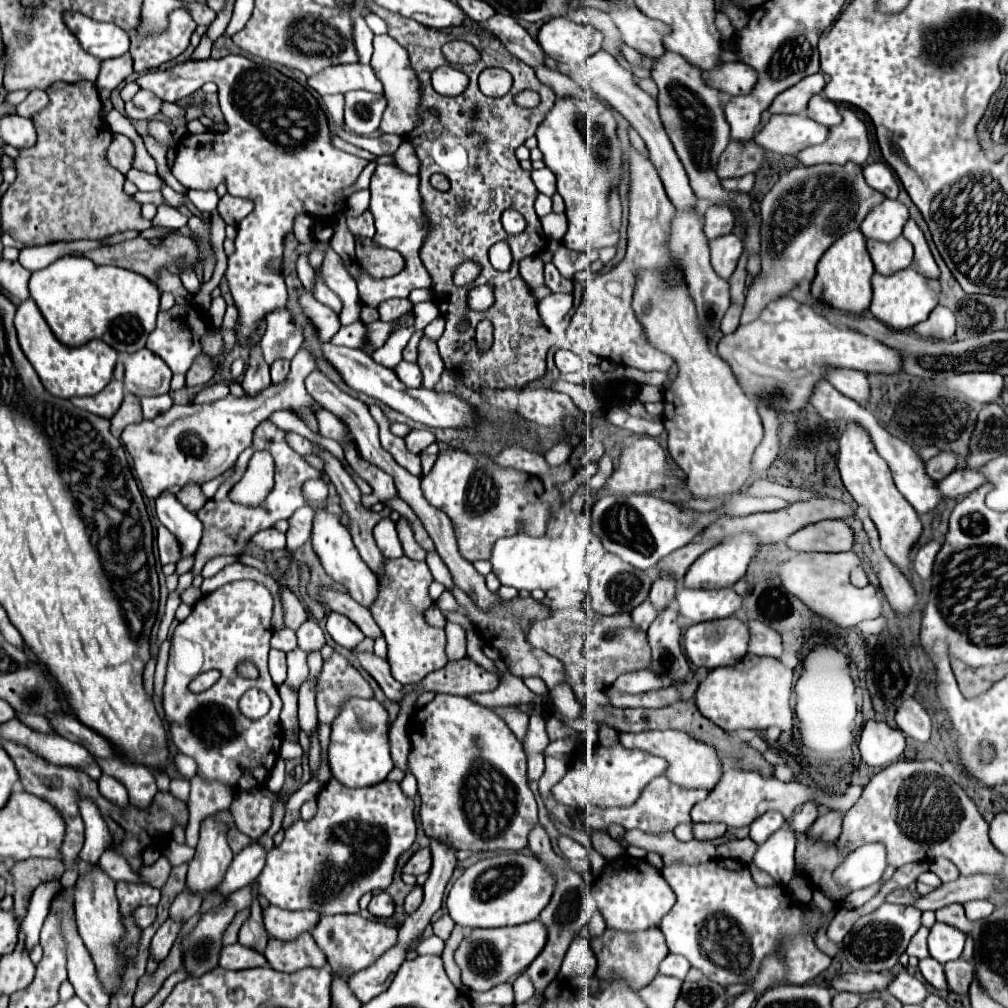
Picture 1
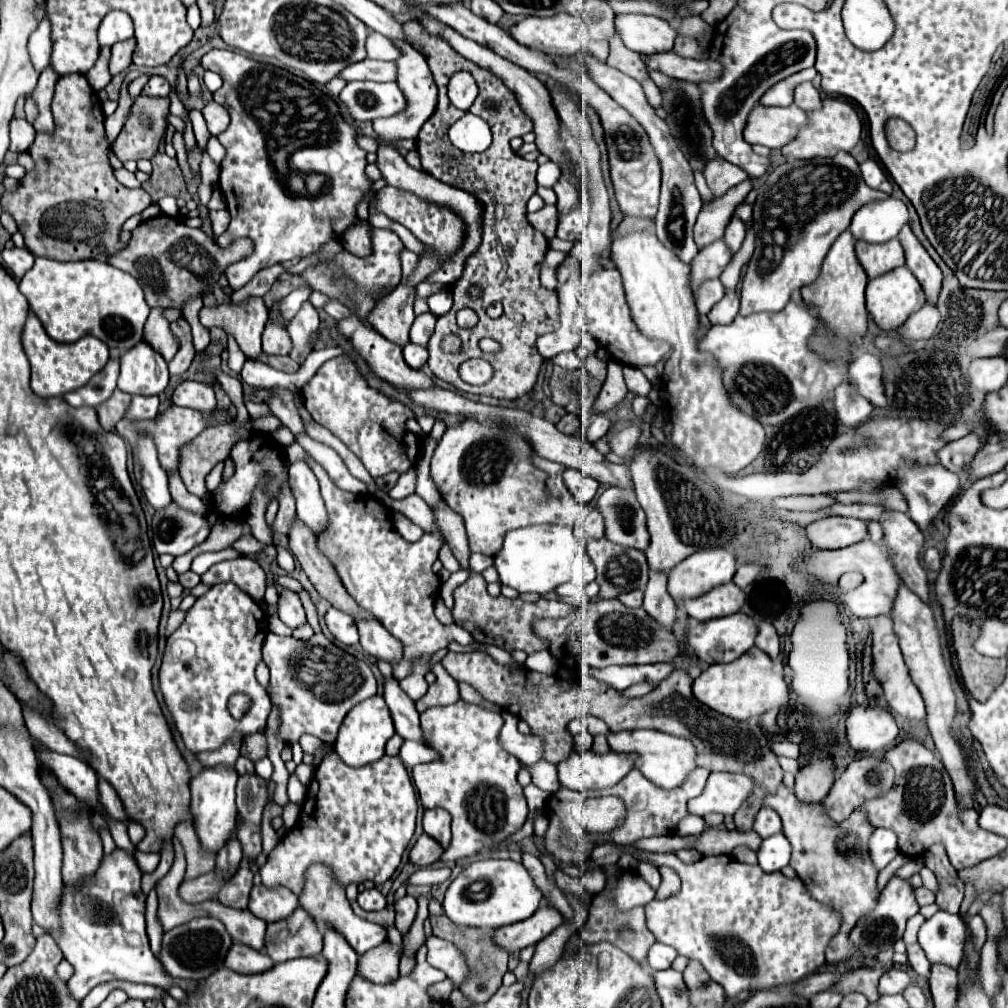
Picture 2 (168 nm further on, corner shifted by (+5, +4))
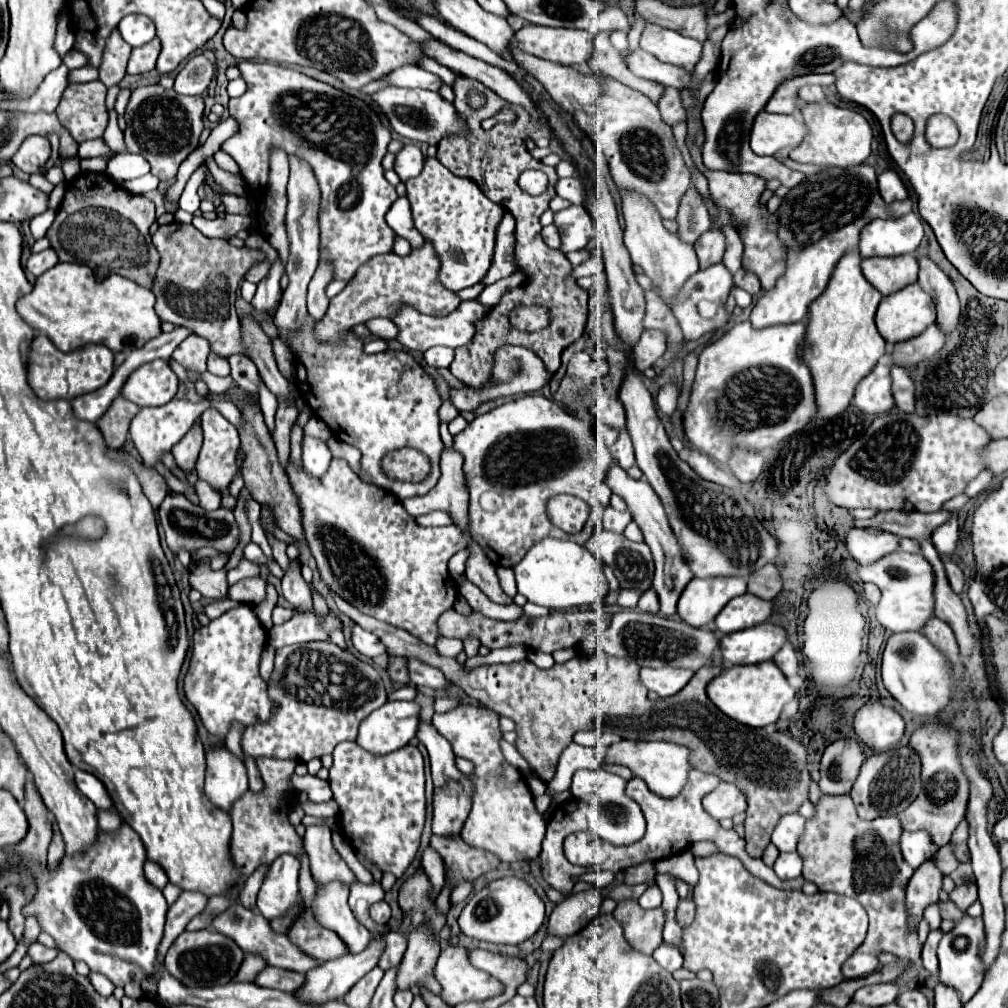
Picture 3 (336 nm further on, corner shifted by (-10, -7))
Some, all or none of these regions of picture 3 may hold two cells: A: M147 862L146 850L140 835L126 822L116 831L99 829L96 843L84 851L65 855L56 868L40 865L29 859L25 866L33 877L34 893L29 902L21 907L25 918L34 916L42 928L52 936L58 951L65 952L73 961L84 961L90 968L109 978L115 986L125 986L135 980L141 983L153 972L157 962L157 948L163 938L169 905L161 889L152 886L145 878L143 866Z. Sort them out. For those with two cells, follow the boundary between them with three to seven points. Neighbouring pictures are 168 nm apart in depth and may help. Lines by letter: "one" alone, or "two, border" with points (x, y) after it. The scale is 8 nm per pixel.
A: one

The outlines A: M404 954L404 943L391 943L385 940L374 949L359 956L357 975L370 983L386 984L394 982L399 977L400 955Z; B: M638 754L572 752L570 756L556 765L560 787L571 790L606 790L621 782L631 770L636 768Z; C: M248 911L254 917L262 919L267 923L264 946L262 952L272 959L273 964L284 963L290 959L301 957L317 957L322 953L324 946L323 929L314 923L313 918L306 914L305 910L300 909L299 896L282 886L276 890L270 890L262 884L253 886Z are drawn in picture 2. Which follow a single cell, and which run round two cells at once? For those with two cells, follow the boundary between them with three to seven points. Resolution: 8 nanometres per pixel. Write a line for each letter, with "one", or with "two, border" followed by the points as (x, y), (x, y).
A: one
B: one
C: two, border (299, 909), (282, 921), (267, 924)

